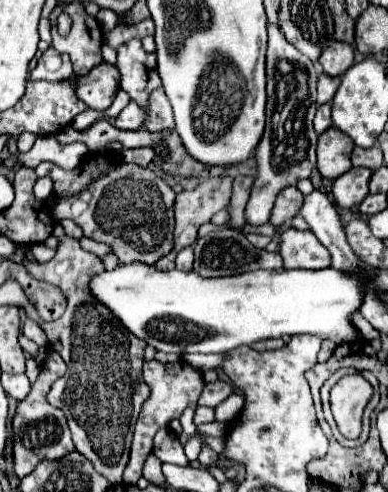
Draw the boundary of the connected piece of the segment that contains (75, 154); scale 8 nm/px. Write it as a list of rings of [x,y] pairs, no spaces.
[[[41,135],[37,137],[33,149],[26,153],[17,153],[21,166],[35,169],[39,163],[49,161],[73,171],[79,167],[83,157],[87,155],[85,143],[59,143],[54,135]]]

